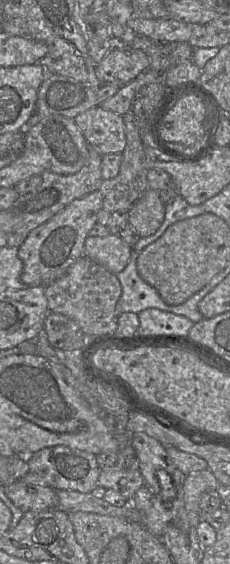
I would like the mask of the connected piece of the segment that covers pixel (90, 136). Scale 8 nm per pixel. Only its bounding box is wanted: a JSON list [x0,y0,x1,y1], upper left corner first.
[73,106,126,155]

